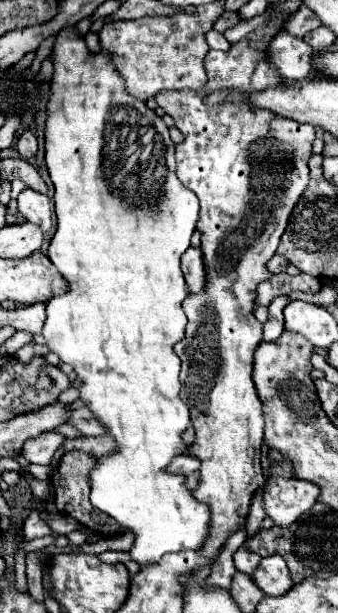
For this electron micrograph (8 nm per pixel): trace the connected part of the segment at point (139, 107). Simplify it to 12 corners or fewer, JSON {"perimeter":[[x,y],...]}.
{"perimeter":[[58,33],[42,337],[114,453],[130,557],[200,551],[180,257],[198,199],[106,51]]}

